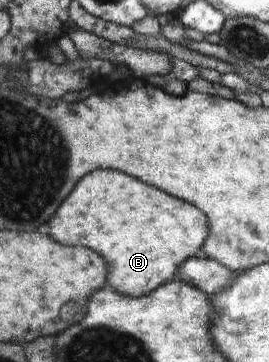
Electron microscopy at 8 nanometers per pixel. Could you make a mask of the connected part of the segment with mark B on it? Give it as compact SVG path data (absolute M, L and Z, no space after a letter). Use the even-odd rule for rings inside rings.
M97 170L93 176L85 176L85 180L77 184L77 192L73 192L69 200L64 200L59 210L57 216L49 220L49 234L55 240L61 240L61 244L87 246L95 252L101 252L101 256L113 264L113 278L109 278L108 288L130 297L149 295L176 279L178 271L187 260L202 255L202 247L209 236L207 216L199 208L169 196L163 190L143 184L137 178L113 170Z

